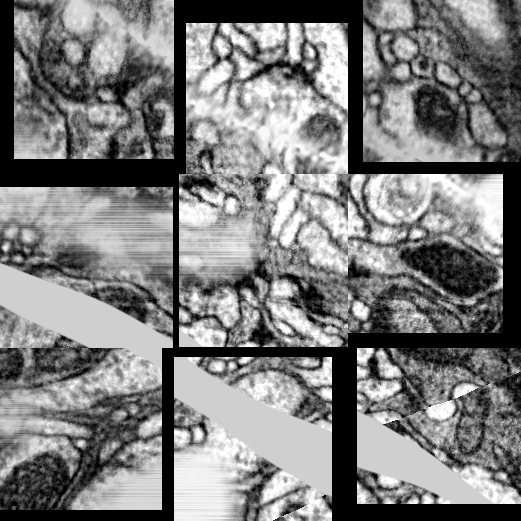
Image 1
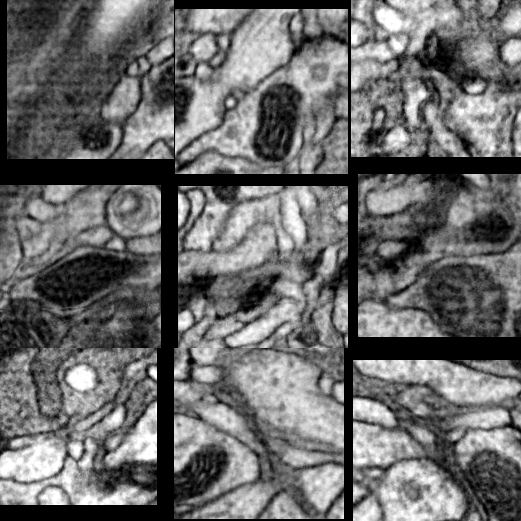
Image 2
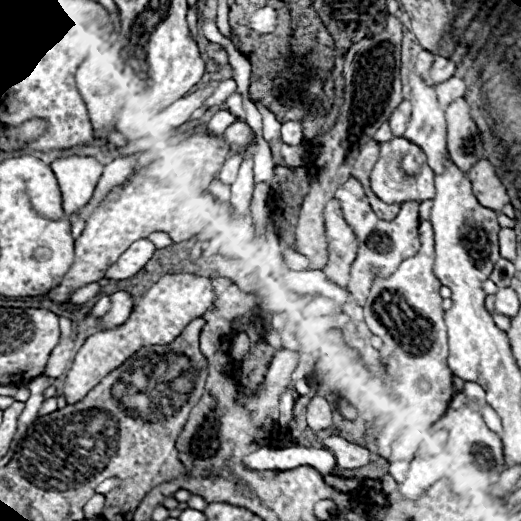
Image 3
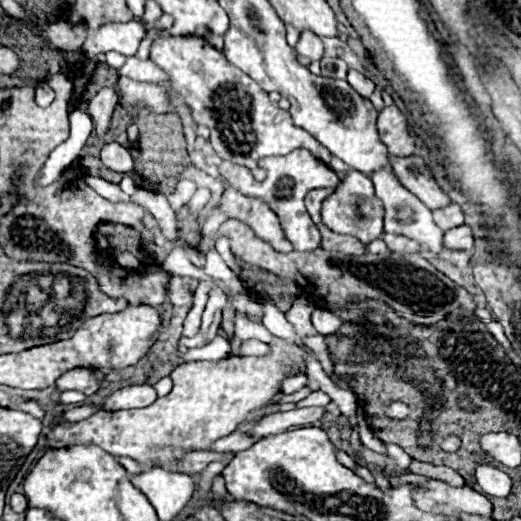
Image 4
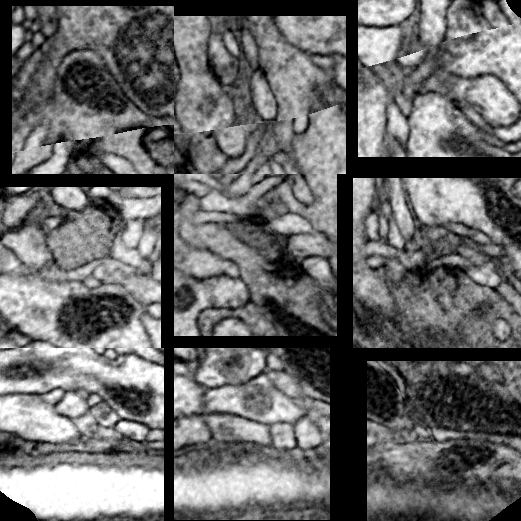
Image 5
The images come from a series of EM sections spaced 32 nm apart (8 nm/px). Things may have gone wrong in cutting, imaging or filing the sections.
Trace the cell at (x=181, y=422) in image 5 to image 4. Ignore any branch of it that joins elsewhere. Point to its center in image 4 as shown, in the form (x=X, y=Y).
(x=392, y=126)

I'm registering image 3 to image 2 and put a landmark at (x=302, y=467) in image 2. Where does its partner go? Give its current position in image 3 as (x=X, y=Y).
(x=102, y=173)

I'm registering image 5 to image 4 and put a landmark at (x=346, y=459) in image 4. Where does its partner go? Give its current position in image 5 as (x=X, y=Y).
(x=462, y=231)

